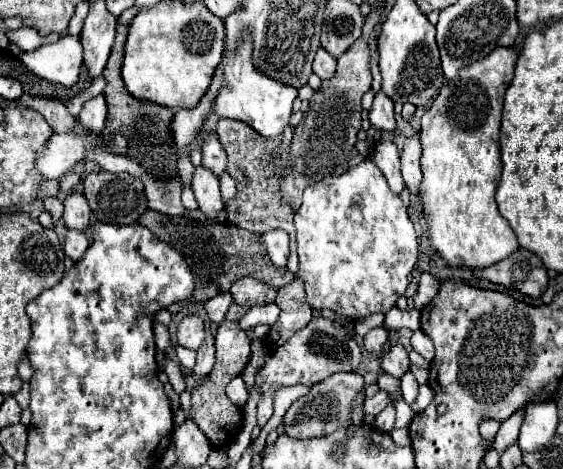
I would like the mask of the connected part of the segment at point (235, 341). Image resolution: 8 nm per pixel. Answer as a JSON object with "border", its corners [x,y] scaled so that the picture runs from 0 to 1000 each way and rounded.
{"border":[[[393,687],[389,704],[382,712],[382,742],[385,742],[382,780],[368,797],[368,806],[361,814],[353,814],[339,836],[339,874],[343,874],[339,891],[353,908],[353,917],[368,930],[368,938],[375,942],[375,951],[382,959],[393,959],[393,955],[407,951],[410,942],[417,942],[417,934],[432,917],[435,887],[425,866],[414,866],[414,857],[407,857],[407,849],[400,840],[400,823],[435,789],[435,780],[442,772],[442,733],[446,733],[446,725],[417,687]]]}

